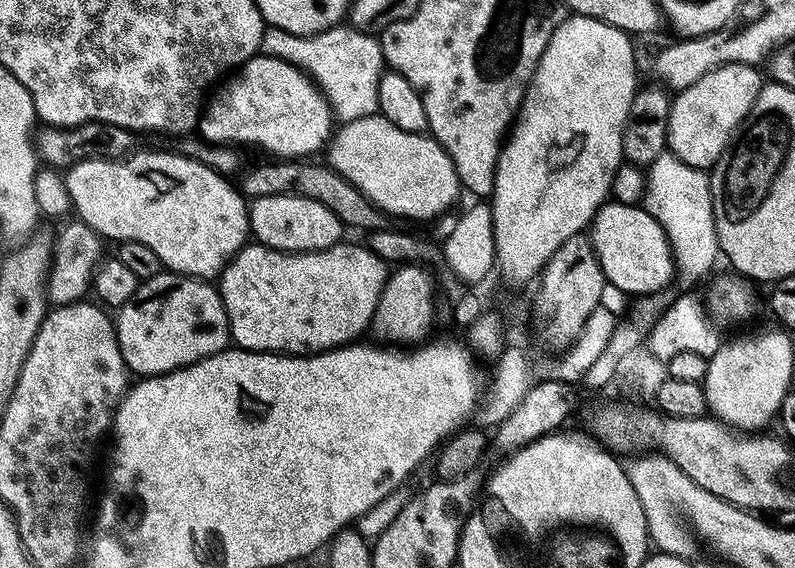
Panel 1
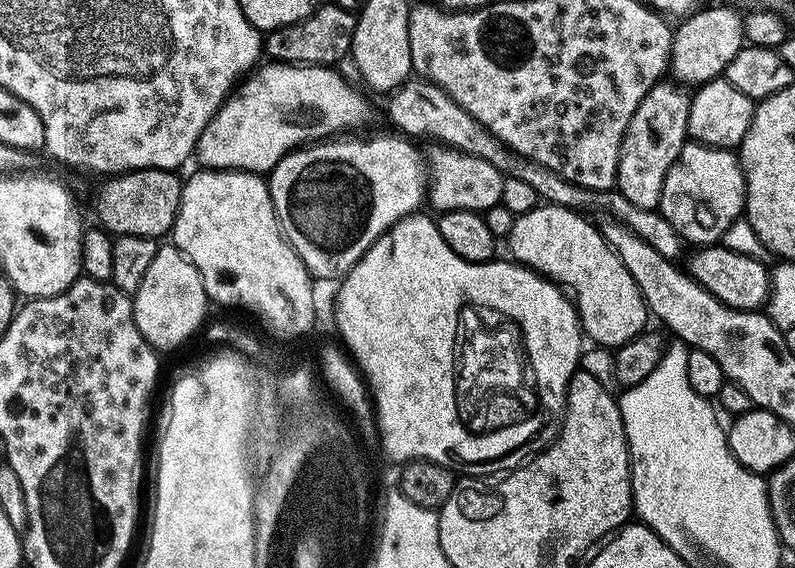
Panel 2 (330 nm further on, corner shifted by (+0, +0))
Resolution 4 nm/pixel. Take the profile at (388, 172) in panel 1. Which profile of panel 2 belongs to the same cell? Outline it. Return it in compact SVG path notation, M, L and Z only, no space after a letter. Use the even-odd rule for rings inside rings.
M432 146L426 152L426 172L430 177L426 200L429 205L432 203L436 207L437 213L470 210L482 214L490 206L500 203L502 198L502 186L506 179L504 173L498 171L490 162L459 152L457 148Z

